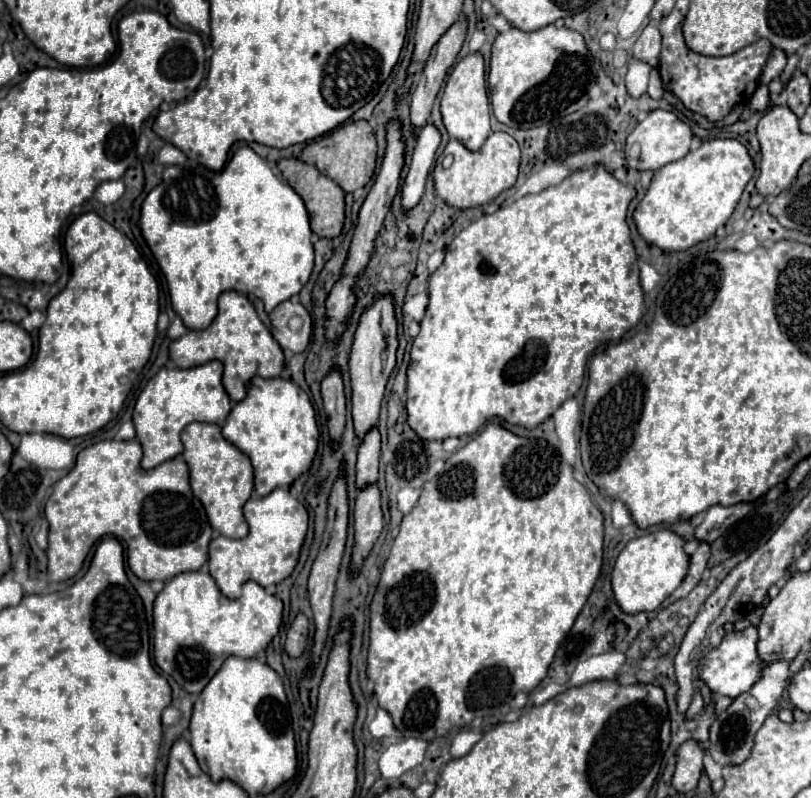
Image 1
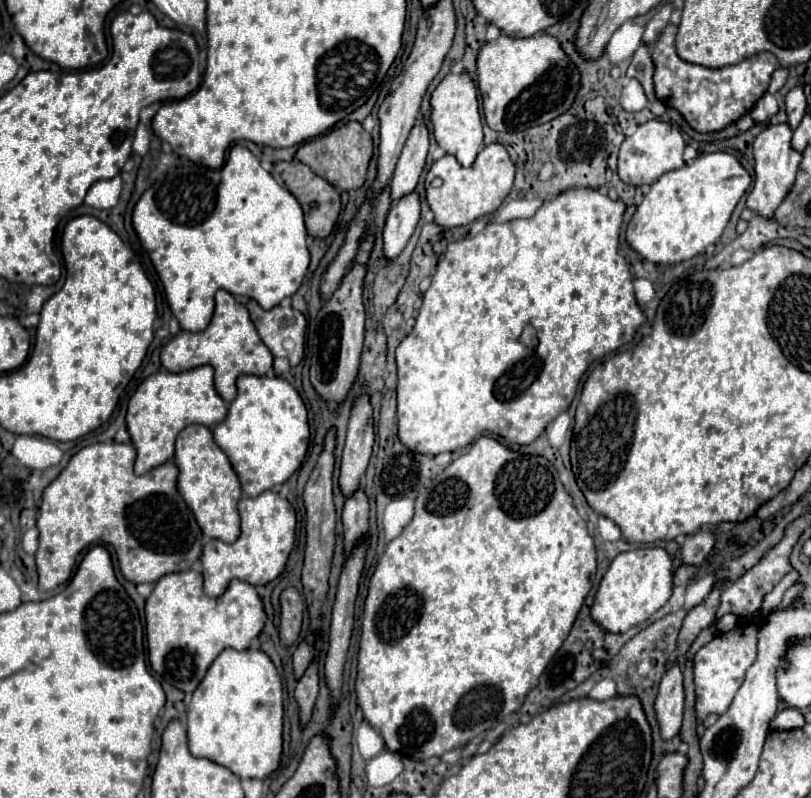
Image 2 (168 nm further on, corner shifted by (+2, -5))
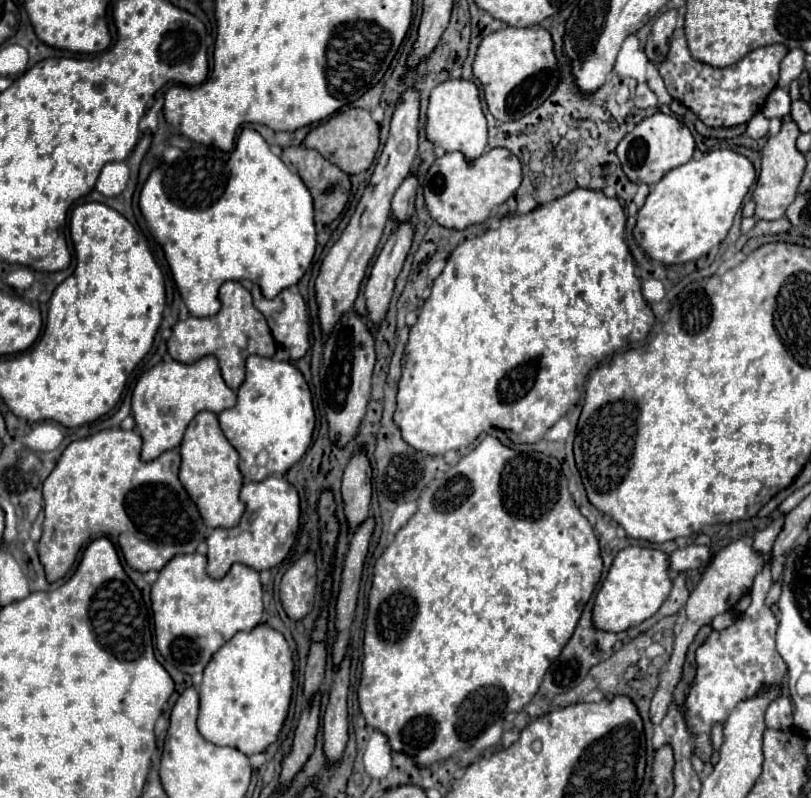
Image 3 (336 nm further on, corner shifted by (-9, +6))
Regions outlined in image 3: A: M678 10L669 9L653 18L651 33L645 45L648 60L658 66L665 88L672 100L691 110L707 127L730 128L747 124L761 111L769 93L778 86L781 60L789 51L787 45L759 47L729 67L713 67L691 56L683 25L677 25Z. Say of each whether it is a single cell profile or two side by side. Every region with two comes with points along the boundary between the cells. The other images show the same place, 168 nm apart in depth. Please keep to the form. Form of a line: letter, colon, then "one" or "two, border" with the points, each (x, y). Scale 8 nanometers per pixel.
A: two, border (677, 25), (669, 39), (666, 55), (658, 66)

